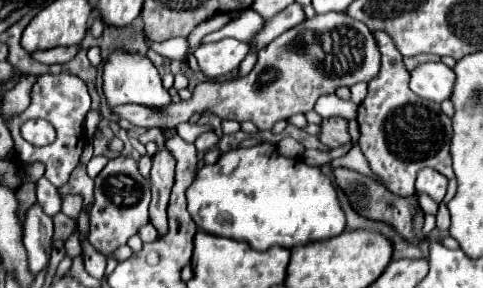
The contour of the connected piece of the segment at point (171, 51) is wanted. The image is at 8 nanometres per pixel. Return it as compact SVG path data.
M145 35L144 39L153 51L159 51L159 53L165 55L165 57L167 57L167 55L169 55L169 57L175 57L175 59L179 59L179 61L184 59L184 53L188 50L187 37L177 37L162 43L149 41Z

